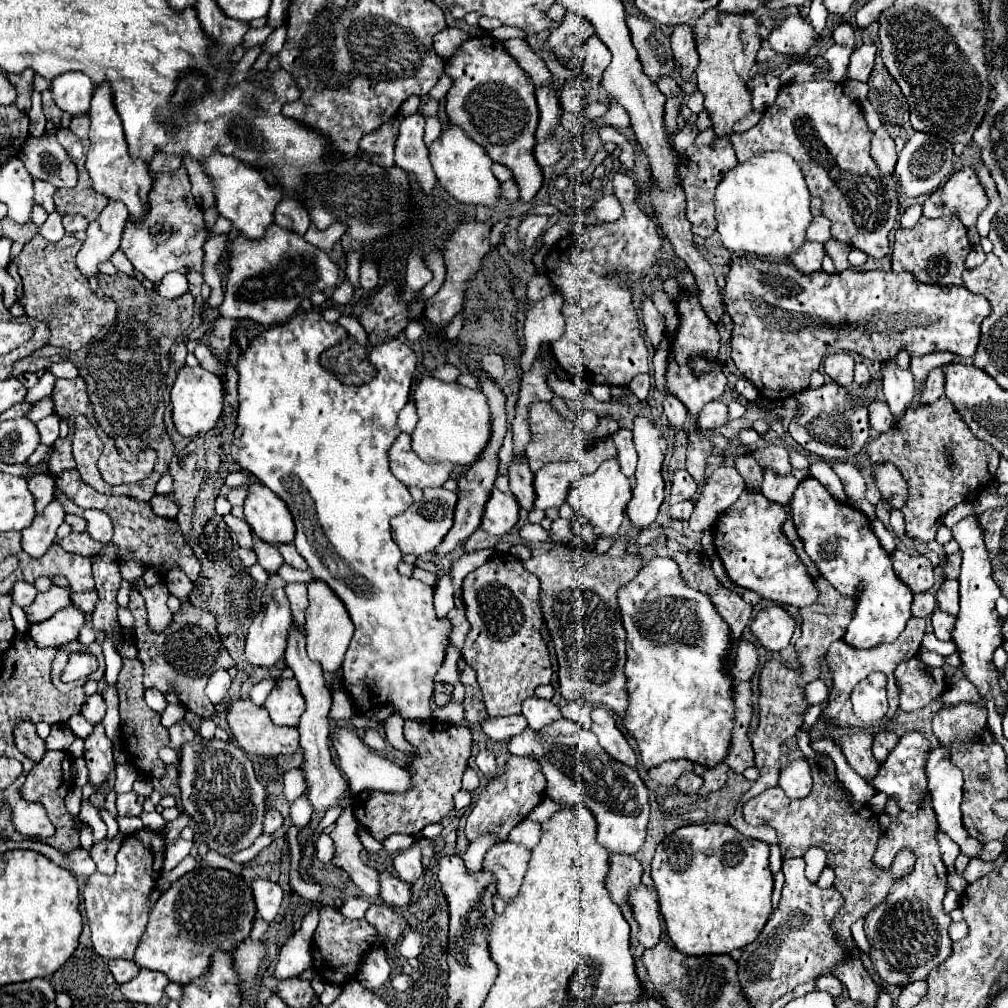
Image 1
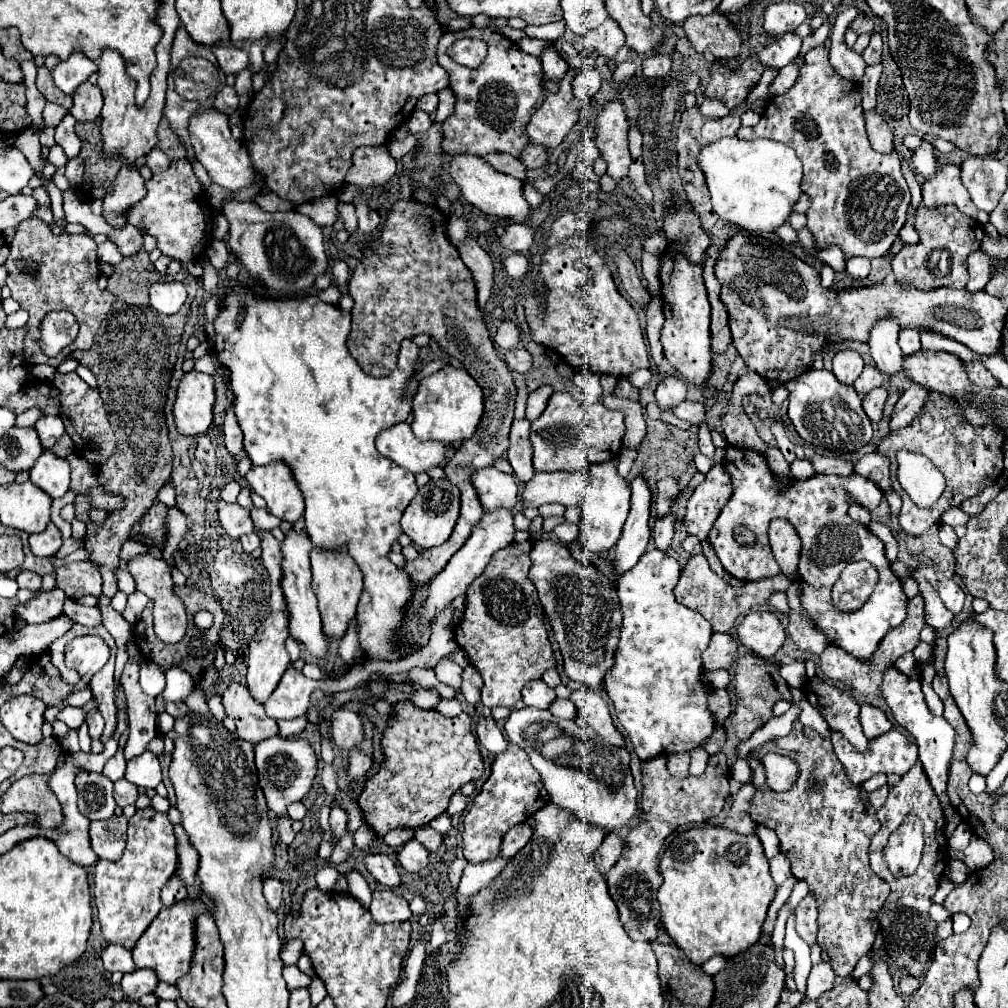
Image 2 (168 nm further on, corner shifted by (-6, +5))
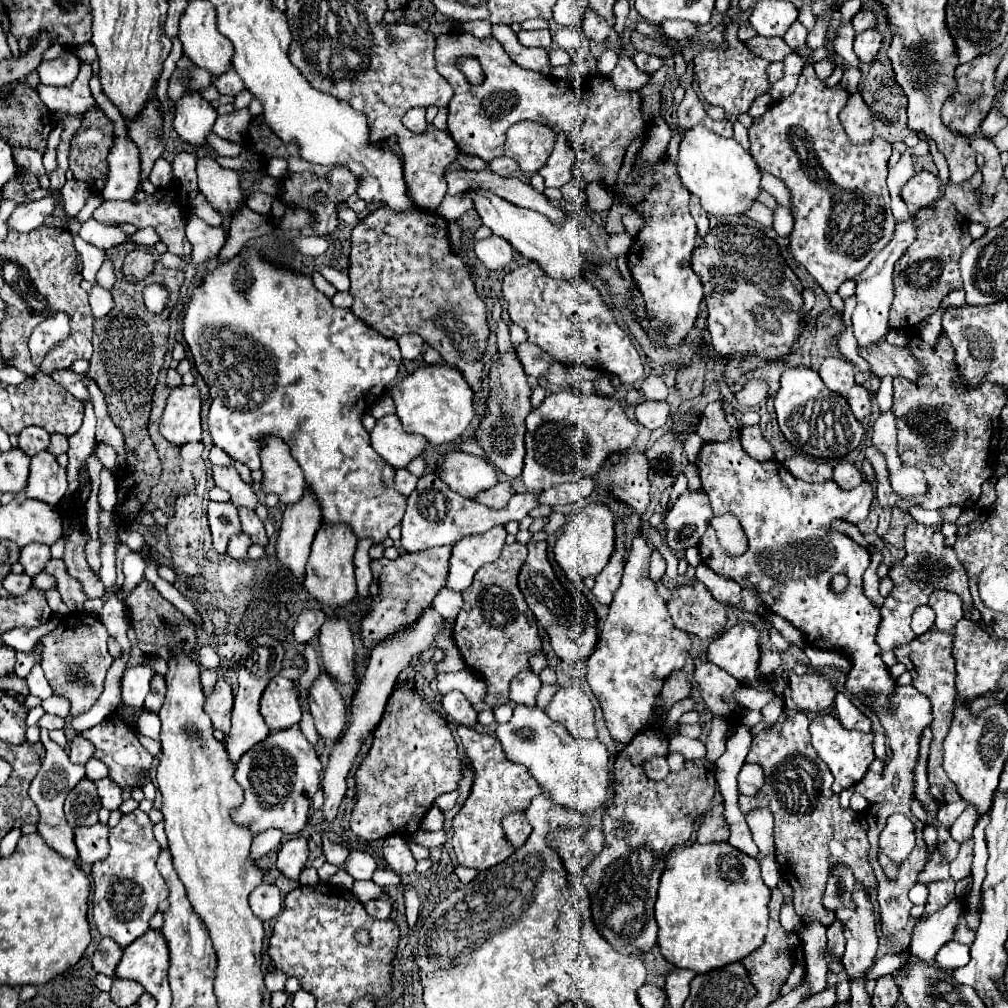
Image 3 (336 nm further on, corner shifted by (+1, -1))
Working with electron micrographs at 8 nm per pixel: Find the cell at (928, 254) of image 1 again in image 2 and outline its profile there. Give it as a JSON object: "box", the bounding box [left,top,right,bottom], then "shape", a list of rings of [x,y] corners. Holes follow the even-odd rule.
{"box":[892,207,984,289],"shape":[[[918,207],[914,229],[920,235],[916,245],[902,245],[902,249],[892,259],[892,271],[896,281],[902,285],[916,285],[920,289],[936,289],[936,287],[956,287],[964,289],[968,281],[966,257],[970,251],[978,249],[984,239],[984,229],[980,223],[964,215],[958,207]]]}

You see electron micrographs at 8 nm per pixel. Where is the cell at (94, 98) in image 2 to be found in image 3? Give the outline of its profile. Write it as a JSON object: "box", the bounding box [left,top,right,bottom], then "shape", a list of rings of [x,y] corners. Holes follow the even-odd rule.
{"box":[37,61,95,115],"shape":[[[81,61],[79,75],[71,85],[65,87],[49,87],[39,83],[37,93],[41,101],[57,115],[83,115],[85,111],[95,107],[95,99],[89,91],[89,79],[91,79],[91,63]]]}

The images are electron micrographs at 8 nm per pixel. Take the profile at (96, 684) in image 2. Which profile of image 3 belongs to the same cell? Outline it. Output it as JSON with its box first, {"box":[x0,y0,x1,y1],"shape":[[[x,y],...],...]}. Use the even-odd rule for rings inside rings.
{"box":[41,613,113,715],"shape":[[[69,613],[41,639],[45,677],[53,689],[53,695],[69,699],[71,715],[89,711],[103,693],[103,679],[113,663],[113,657],[107,651],[107,637],[109,633],[99,617],[89,613]]]}

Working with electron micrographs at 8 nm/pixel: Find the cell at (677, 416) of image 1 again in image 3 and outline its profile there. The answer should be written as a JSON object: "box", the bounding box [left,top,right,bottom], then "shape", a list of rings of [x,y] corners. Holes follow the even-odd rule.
{"box":[641,375,669,401],"shape":[[[649,375],[643,379],[641,383],[641,393],[645,395],[645,399],[653,399],[653,401],[665,401],[669,395],[667,385],[663,383],[661,377],[657,375]]]}

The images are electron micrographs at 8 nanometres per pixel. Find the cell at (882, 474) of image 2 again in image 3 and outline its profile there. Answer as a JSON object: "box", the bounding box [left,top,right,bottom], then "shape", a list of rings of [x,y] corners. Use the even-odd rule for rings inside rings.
{"box":[833,461,863,491],"shape":[[[841,461],[841,463],[837,463],[837,465],[833,467],[833,481],[835,481],[841,489],[845,489],[845,491],[855,489],[857,485],[863,483],[861,471],[859,471],[853,463],[847,463],[847,461]]]}

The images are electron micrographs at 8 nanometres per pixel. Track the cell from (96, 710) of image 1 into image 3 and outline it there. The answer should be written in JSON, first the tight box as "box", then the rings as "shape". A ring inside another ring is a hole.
{"box":[69,735,93,765],"shape":[[[77,735],[71,741],[71,749],[69,749],[69,759],[77,765],[85,765],[89,759],[93,757],[93,745],[89,745],[89,741],[85,741],[81,735]]]}

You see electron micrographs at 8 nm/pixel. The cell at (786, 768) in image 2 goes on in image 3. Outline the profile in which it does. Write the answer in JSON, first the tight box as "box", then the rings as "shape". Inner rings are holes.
{"box":[737,763,763,795],"shape":[[[745,763],[741,767],[741,773],[739,773],[737,781],[739,781],[739,793],[741,795],[757,795],[761,791],[761,787],[763,787],[761,767]]]}

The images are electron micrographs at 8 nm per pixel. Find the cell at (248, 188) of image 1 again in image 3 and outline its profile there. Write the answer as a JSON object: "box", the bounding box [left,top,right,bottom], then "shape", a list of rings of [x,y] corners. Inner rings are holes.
{"box":[173,89,217,147],"shape":[[[191,89],[185,91],[183,97],[173,105],[173,115],[173,127],[179,137],[195,147],[205,145],[205,137],[217,119],[217,113],[211,103]]]}

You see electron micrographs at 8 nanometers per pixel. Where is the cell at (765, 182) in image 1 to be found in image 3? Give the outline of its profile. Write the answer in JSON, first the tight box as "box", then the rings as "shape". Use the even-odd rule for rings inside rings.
{"box":[677,125,759,215],"shape":[[[695,125],[679,141],[677,175],[685,189],[701,199],[701,207],[711,215],[743,215],[759,195],[759,167],[735,139],[721,137],[705,125]]]}

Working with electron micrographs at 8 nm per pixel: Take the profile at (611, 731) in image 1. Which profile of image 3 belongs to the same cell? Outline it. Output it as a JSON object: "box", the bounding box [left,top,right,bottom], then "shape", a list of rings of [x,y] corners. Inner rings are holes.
{"box":[545,687,595,739],"shape":[[[561,687],[553,695],[545,713],[561,723],[573,737],[595,739],[593,705],[581,687]]]}

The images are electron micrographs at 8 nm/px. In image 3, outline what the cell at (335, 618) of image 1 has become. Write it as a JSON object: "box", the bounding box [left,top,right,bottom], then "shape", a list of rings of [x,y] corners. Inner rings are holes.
{"box":[303,523,359,607],"shape":[[[323,523],[321,529],[315,533],[315,539],[311,543],[311,553],[305,565],[303,585],[317,601],[329,607],[341,607],[355,597],[357,585],[355,585],[355,573],[353,573],[353,555],[357,549],[357,541],[359,541],[357,535],[345,523],[339,523],[339,525]]]}

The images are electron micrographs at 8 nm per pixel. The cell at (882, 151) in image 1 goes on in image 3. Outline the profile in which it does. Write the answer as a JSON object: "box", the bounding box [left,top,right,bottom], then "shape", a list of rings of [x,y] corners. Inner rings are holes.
{"box":[839,93,875,145],"shape":[[[853,93],[847,101],[847,105],[843,107],[843,111],[839,113],[839,121],[845,129],[845,133],[849,135],[849,139],[857,145],[869,141],[869,137],[875,135],[873,131],[873,117],[871,117],[871,111],[869,107],[865,105],[861,93]]]}

